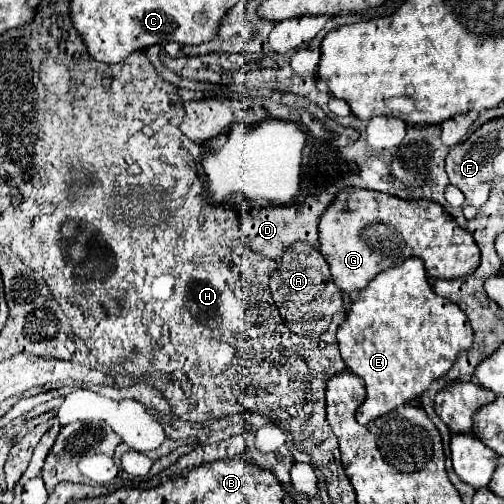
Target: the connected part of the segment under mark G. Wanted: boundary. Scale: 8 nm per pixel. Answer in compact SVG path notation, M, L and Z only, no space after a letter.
M343 188L337 194L337 200L321 216L319 242L335 284L347 294L363 290L381 270L397 266L411 256L421 258L433 278L467 276L479 266L479 248L473 236L437 202L403 200L363 188Z

